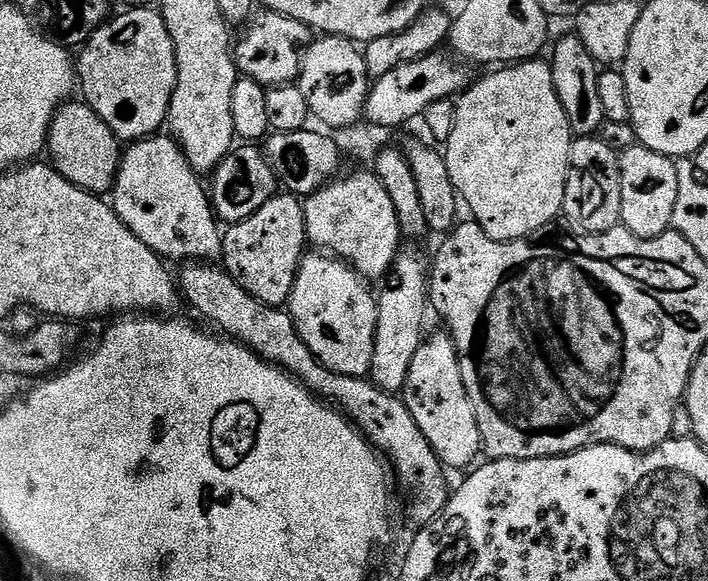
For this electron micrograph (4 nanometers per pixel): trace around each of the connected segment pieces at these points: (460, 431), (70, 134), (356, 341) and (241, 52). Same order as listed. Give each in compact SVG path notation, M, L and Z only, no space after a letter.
M439 331L433 336L431 333L421 343L418 354L414 354L410 374L406 374L402 399L410 414L414 414L418 430L426 434L426 442L430 442L445 469L467 469L477 463L476 455L479 457L482 452L478 418L474 414L470 394L466 394L466 382L462 382L462 370L452 337L447 331Z
M65 102L56 112L56 119L52 122L52 128L48 132L46 145L50 163L62 178L74 182L82 190L92 192L95 196L103 197L111 193L116 185L116 175L120 169L122 155L122 141L98 118L98 114L83 102Z
M308 254L300 261L286 310L318 362L338 374L367 377L372 371L380 306L368 288L369 281L358 275L351 264L331 254Z
M260 10L243 25L244 33L234 44L234 59L240 76L249 76L263 88L282 88L291 85L300 75L300 62L305 48L314 39L313 29L298 18Z

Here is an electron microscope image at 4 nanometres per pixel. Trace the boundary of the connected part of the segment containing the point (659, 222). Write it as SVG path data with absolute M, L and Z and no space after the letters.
M643 146L619 153L619 158L622 178L620 224L642 238L654 238L669 231L674 218L674 202L678 202L676 160Z

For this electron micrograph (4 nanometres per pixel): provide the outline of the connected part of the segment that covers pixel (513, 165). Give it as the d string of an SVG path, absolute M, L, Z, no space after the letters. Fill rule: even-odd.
M535 58L523 60L520 63L509 63L507 66L497 67L489 76L484 76L480 81L473 83L455 101L456 117L454 118L454 130L450 130L450 138L446 142L448 149L443 149L442 155L446 162L446 170L450 170L450 182L454 182L457 197L466 207L472 211L471 219L486 230L486 234L495 240L521 240L523 236L532 236L539 228L549 227L552 220L564 211L564 199L566 198L566 182L568 181L568 167L570 166L570 150L574 133L570 122L566 118L566 110L562 110L562 102L558 102L558 94L554 90L552 81L552 66L547 59Z

